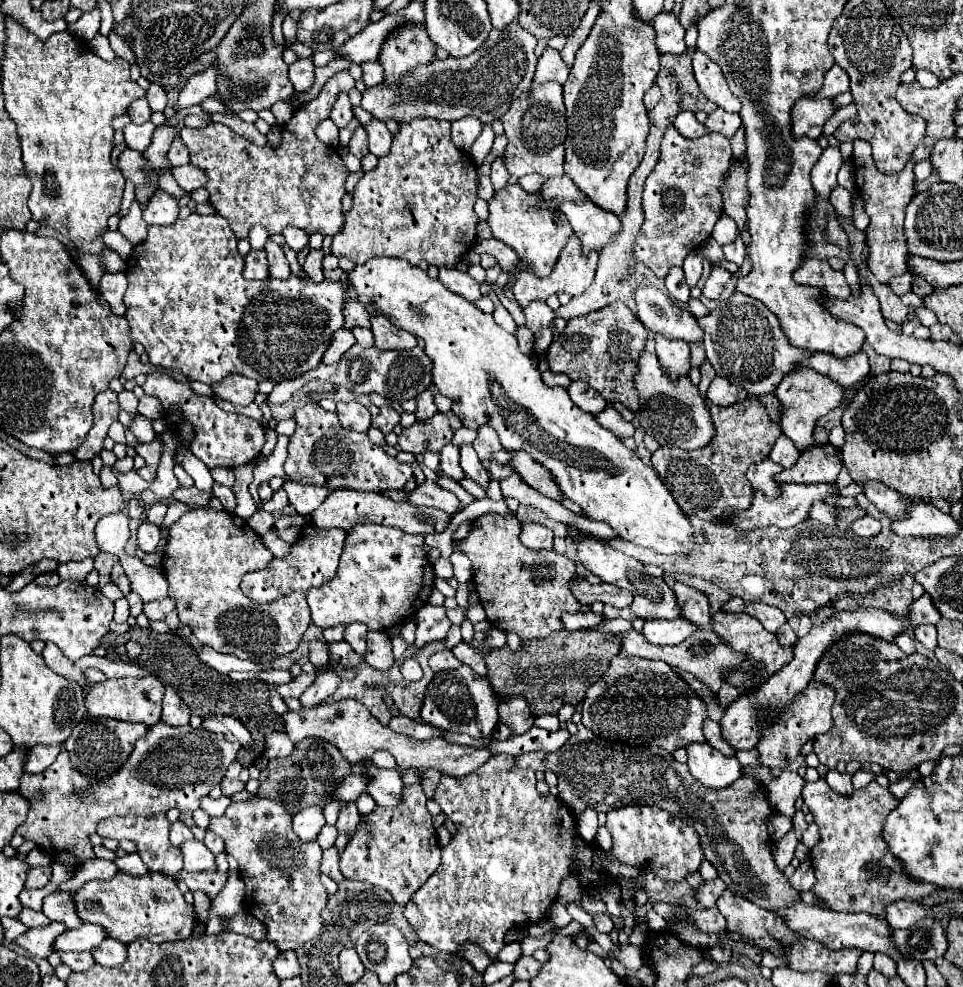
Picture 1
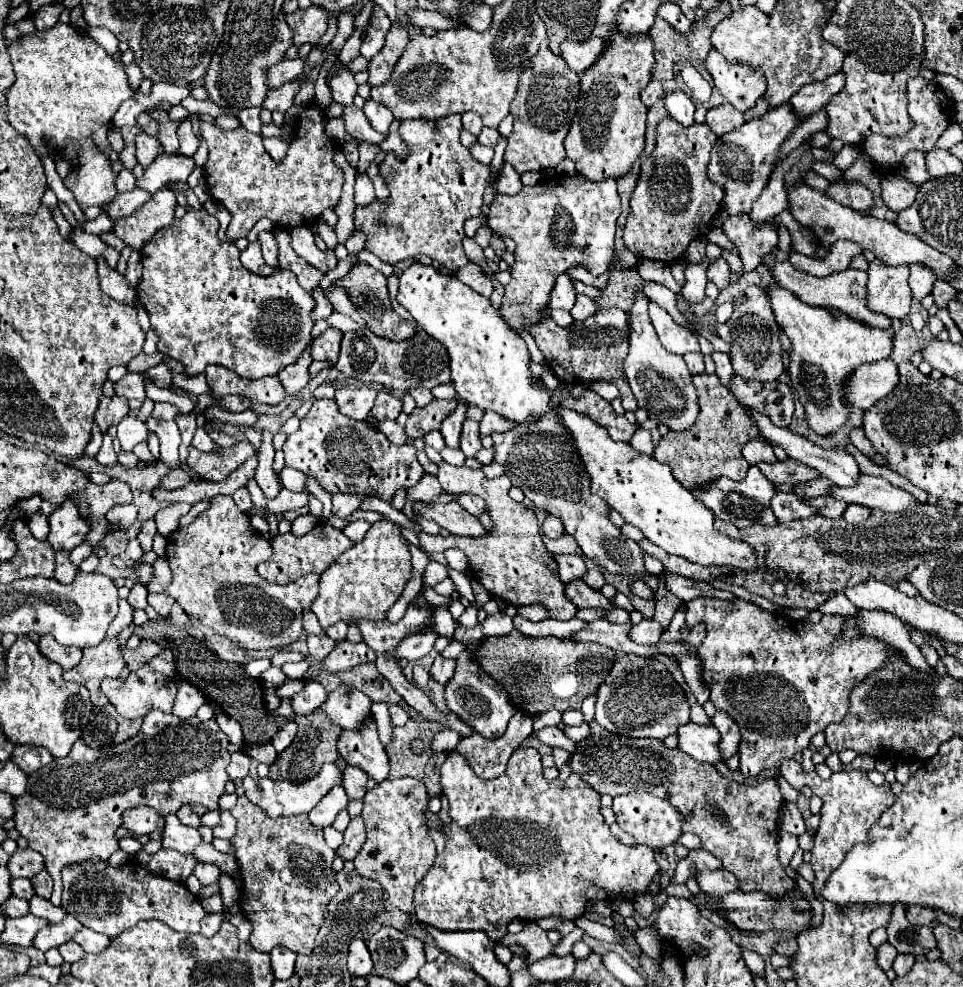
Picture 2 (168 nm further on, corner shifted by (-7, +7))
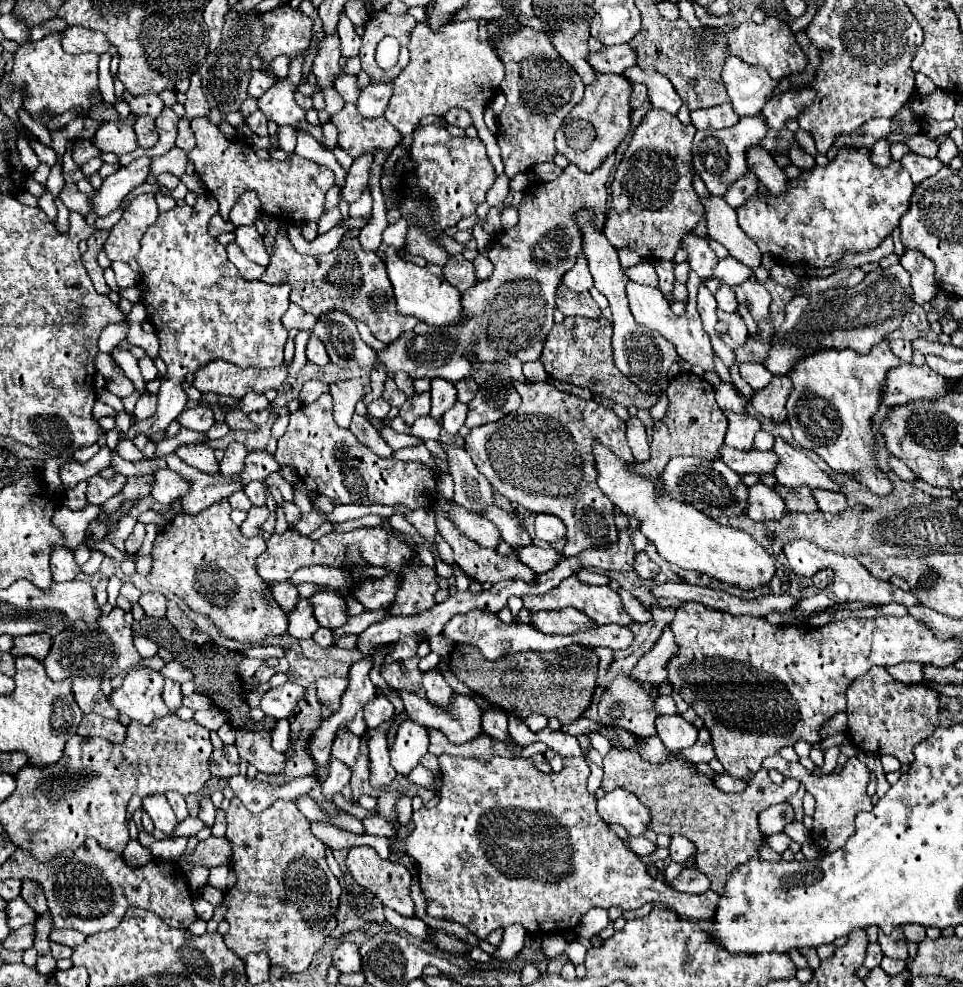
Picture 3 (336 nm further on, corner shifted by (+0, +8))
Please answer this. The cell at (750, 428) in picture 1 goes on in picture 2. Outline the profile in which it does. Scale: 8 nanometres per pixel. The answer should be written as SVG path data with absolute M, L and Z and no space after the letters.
M696 374L694 386L698 390L700 400L700 416L692 430L676 434L668 432L660 444L654 450L654 458L662 464L668 464L672 468L672 476L692 492L692 488L706 490L712 482L726 476L732 480L742 480L750 468L750 464L742 456L742 448L750 440L762 440L768 442L750 412L724 388L724 384L718 380L716 374Z

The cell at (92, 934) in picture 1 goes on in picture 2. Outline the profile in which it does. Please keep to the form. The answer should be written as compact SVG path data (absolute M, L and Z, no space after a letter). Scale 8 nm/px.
M66 916L60 924L52 924L48 928L42 928L38 934L36 934L36 940L34 940L34 948L46 952L50 948L60 948L64 942L72 940L74 934L82 928L80 920L76 920L76 916Z

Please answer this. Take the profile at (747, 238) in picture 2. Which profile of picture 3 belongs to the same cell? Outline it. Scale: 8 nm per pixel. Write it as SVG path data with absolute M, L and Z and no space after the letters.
M843 145L837 149L837 157L825 167L811 167L809 171L801 169L797 179L787 181L787 189L781 195L751 195L743 207L737 209L739 227L745 235L755 241L761 253L769 253L777 263L783 265L801 265L801 267L835 267L845 253L861 253L875 249L885 237L899 227L899 219L907 213L913 181L909 173L901 167L899 161L891 161L889 167L881 169L869 159L869 149Z

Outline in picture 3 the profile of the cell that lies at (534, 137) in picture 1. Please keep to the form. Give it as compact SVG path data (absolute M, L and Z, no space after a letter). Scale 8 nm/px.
M487 19L485 27L489 33L489 39L493 41L493 49L495 49L497 57L505 65L505 79L501 81L499 89L507 97L507 105L497 119L499 121L497 143L501 147L505 175L509 175L509 179L513 179L517 173L527 171L527 169L535 167L537 163L553 161L553 157L557 153L553 135L565 123L565 117L571 111L571 107L575 107L583 99L585 85L581 83L581 79L577 79L577 73L573 71L573 67L569 67L569 63L565 63L565 59L555 51L555 47L551 45L547 35L537 35L537 31L533 31L531 27L513 29L509 25L497 25L497 21L493 21L493 19Z

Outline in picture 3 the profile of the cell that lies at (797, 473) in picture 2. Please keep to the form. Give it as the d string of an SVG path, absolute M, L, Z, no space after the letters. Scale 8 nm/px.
M723 445L719 449L719 459L731 467L733 471L737 471L739 475L745 473L773 473L775 465L777 465L777 455L773 455L773 451L737 451L733 447Z

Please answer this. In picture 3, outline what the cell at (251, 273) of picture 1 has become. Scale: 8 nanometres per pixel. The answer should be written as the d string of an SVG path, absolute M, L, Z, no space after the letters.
M235 243L227 245L227 255L229 255L229 261L237 267L237 271L243 279L259 279L265 273L265 269L261 265L253 263L245 255L241 255L241 249Z

